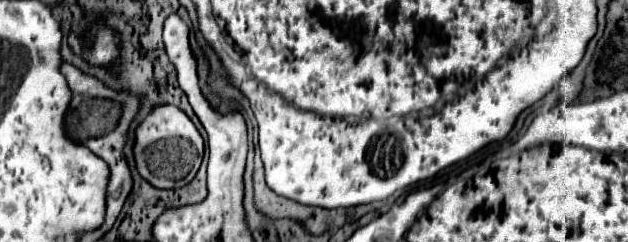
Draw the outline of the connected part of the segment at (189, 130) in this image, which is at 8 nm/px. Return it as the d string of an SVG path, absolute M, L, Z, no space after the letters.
M157 104L135 128L133 156L137 172L155 188L181 188L197 174L203 158L203 138L189 116L173 104Z

